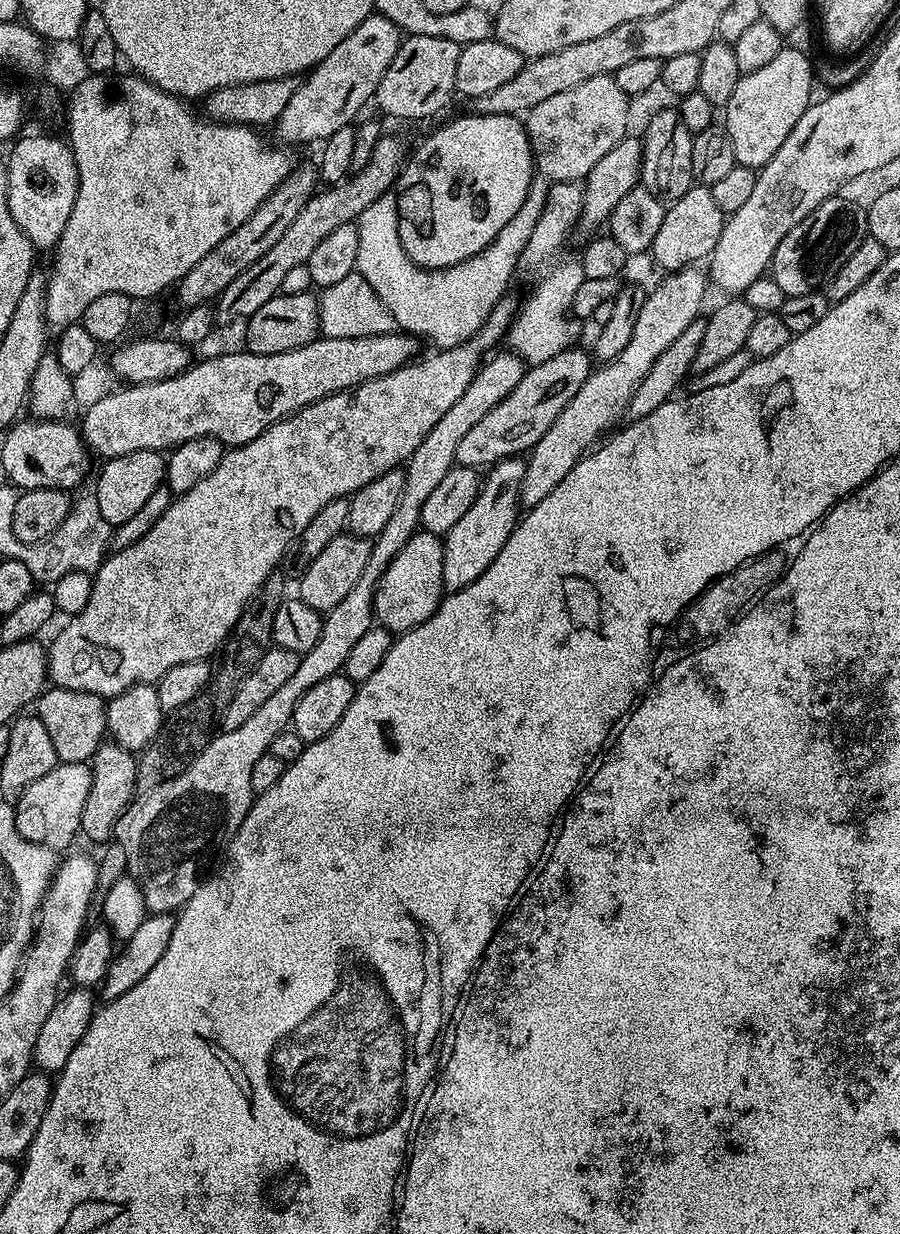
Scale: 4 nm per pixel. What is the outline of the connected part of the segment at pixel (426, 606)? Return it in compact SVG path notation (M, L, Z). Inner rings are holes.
M423 530L416 531L410 542L406 542L406 546L398 550L394 562L390 562L390 566L382 574L374 594L374 620L379 627L386 628L393 634L408 632L435 614L446 595L442 578L443 553L443 539Z

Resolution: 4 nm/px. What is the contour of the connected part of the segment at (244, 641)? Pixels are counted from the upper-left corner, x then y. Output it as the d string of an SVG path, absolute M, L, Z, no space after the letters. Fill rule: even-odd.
M280 570L273 572L242 610L238 622L232 627L232 633L222 645L218 656L220 665L215 665L206 687L193 700L186 702L186 706L171 712L160 727L159 734L139 753L136 762L137 793L153 792L155 788L162 786L162 782L178 778L178 774L185 772L194 762L194 758L198 758L198 754L202 754L204 747L211 742L218 725L224 719L226 706L230 706L230 698L238 694L238 686L242 686L246 674L250 674L250 670L258 666L258 658L262 658L265 648L272 644L274 614L278 614L278 606L286 598L283 575L285 573Z

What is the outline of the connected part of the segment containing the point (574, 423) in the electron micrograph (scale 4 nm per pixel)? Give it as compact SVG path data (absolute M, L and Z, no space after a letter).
M693 266L667 273L661 284L647 293L638 314L637 325L634 326L625 349L614 360L593 369L586 382L582 382L578 394L574 394L574 398L566 402L562 414L554 418L550 430L546 430L546 434L542 434L539 442L531 448L522 474L521 509L538 506L538 502L542 502L542 498L546 498L546 494L550 494L550 490L554 490L554 486L558 486L558 482L562 482L562 478L570 474L580 457L597 443L599 434L608 427L611 429L614 426L612 424L620 416L623 417L637 384L649 373L659 354L686 330L690 322L701 315L706 286L708 287L707 273Z

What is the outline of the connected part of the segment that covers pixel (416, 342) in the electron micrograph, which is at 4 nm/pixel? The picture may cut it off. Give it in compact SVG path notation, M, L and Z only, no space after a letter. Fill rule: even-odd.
M399 330L390 334L370 334L370 338L330 338L311 340L298 350L286 350L286 354L254 354L247 350L228 352L225 356L212 356L209 360L193 363L182 374L166 378L162 382L129 384L120 386L117 392L100 396L88 408L84 416L82 435L85 444L93 453L103 458L134 454L134 450L171 450L177 444L190 442L190 438L213 436L226 446L245 444L274 422L291 416L299 408L318 402L335 392L347 392L362 382L382 378L394 370L413 363L421 341L417 337Z

